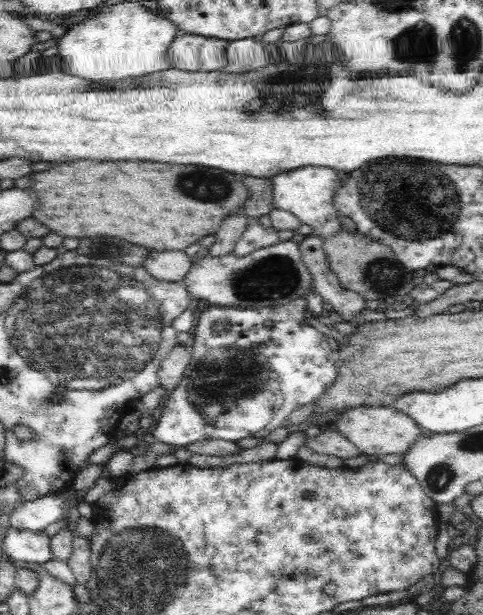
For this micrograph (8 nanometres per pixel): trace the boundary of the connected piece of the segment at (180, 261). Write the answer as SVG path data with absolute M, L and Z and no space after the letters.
M150 251L141 266L156 279L180 282L190 262L182 251Z

